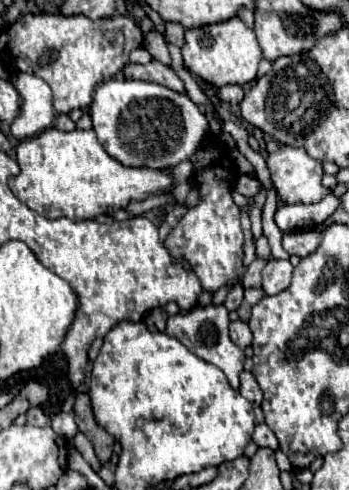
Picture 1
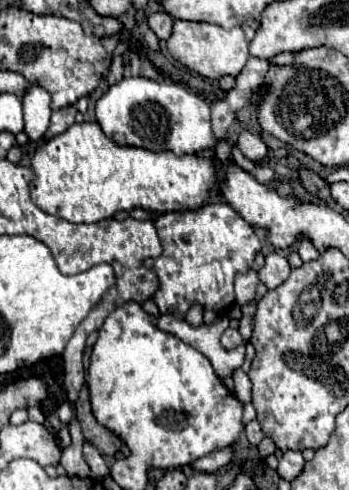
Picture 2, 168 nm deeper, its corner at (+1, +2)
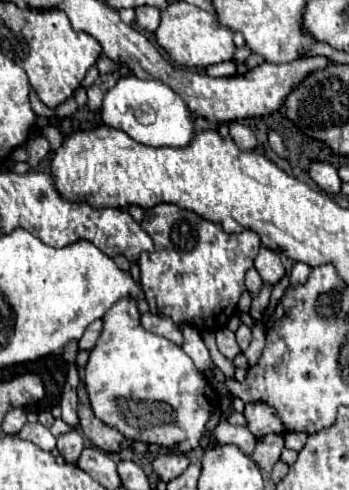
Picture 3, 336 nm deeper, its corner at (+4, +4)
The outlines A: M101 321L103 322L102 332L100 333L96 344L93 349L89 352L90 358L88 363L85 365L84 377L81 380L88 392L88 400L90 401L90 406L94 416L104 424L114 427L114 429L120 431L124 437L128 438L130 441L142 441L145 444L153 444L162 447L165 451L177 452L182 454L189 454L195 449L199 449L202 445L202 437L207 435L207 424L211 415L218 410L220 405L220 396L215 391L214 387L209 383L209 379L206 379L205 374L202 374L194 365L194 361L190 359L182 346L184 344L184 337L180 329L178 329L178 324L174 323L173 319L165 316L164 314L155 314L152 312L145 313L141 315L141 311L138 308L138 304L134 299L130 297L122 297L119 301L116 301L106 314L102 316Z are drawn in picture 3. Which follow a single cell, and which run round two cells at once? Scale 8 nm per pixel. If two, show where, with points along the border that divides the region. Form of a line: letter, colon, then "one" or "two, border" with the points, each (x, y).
A: two, border (141, 315), (140, 322), (147, 330), (160, 334), (180, 346)

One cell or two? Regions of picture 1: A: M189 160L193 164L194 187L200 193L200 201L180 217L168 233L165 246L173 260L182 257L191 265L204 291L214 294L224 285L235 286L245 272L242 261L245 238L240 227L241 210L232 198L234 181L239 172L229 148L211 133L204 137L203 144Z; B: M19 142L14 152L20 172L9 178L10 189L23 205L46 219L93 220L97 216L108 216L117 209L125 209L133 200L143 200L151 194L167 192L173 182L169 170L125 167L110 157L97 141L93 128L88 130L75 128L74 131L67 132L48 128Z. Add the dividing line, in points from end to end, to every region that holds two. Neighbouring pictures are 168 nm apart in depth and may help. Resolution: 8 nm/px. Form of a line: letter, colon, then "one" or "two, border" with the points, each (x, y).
A: one
B: one

